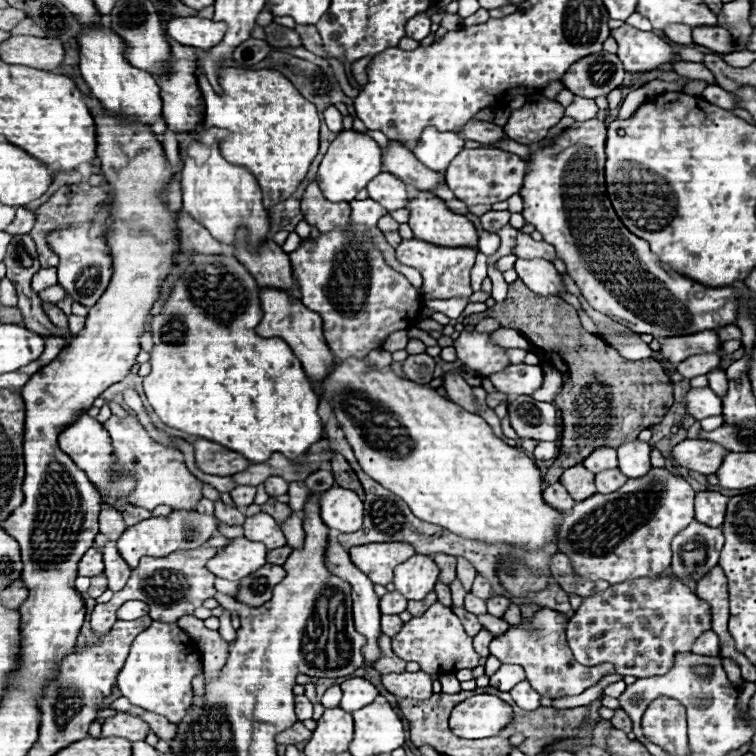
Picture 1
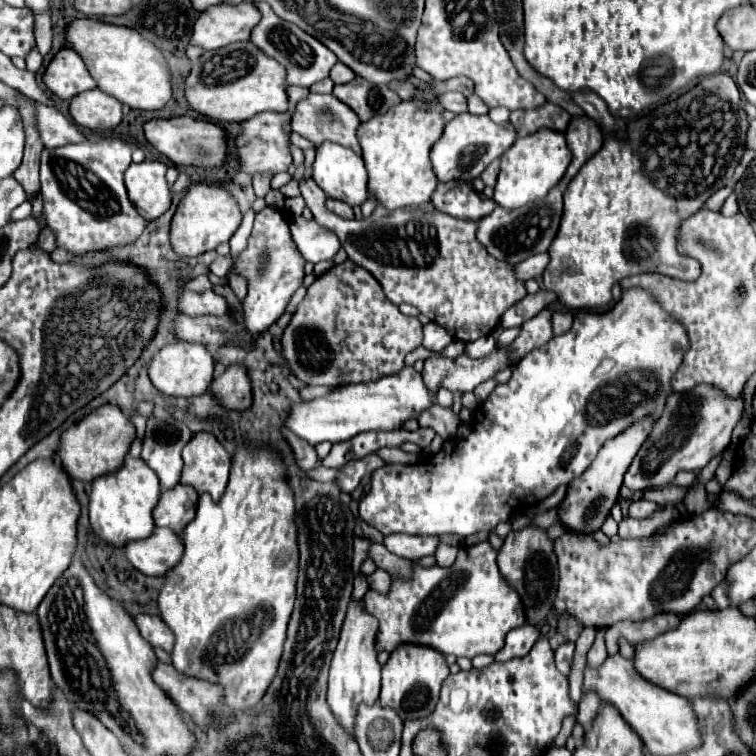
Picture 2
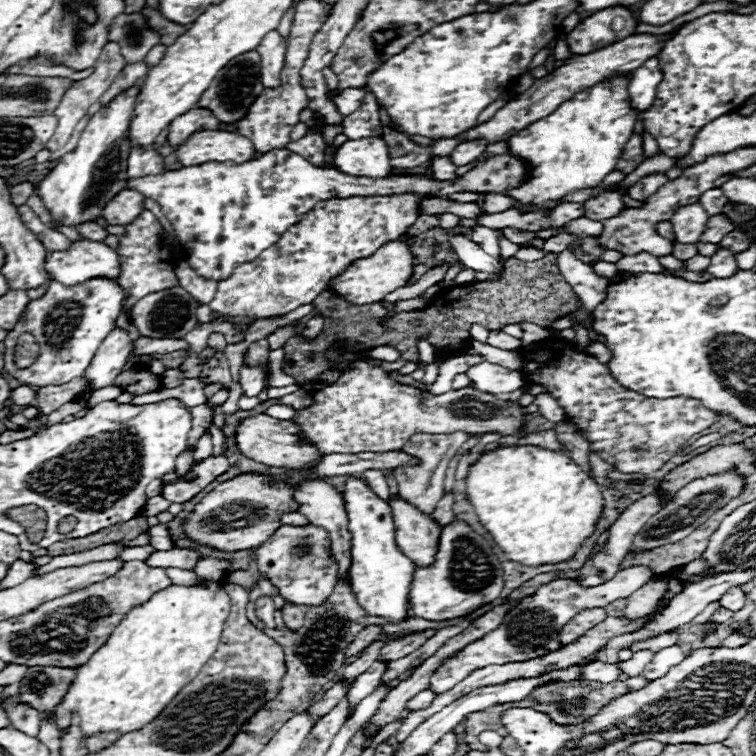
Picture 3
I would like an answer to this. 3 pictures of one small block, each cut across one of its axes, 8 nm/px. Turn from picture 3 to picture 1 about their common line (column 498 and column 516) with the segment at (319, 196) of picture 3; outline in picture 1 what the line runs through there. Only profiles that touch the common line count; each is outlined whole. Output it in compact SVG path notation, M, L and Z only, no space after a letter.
M464 148L446 170L446 184L456 194L458 200L468 206L474 204L496 204L518 194L522 188L522 178L526 174L526 162L500 148Z

